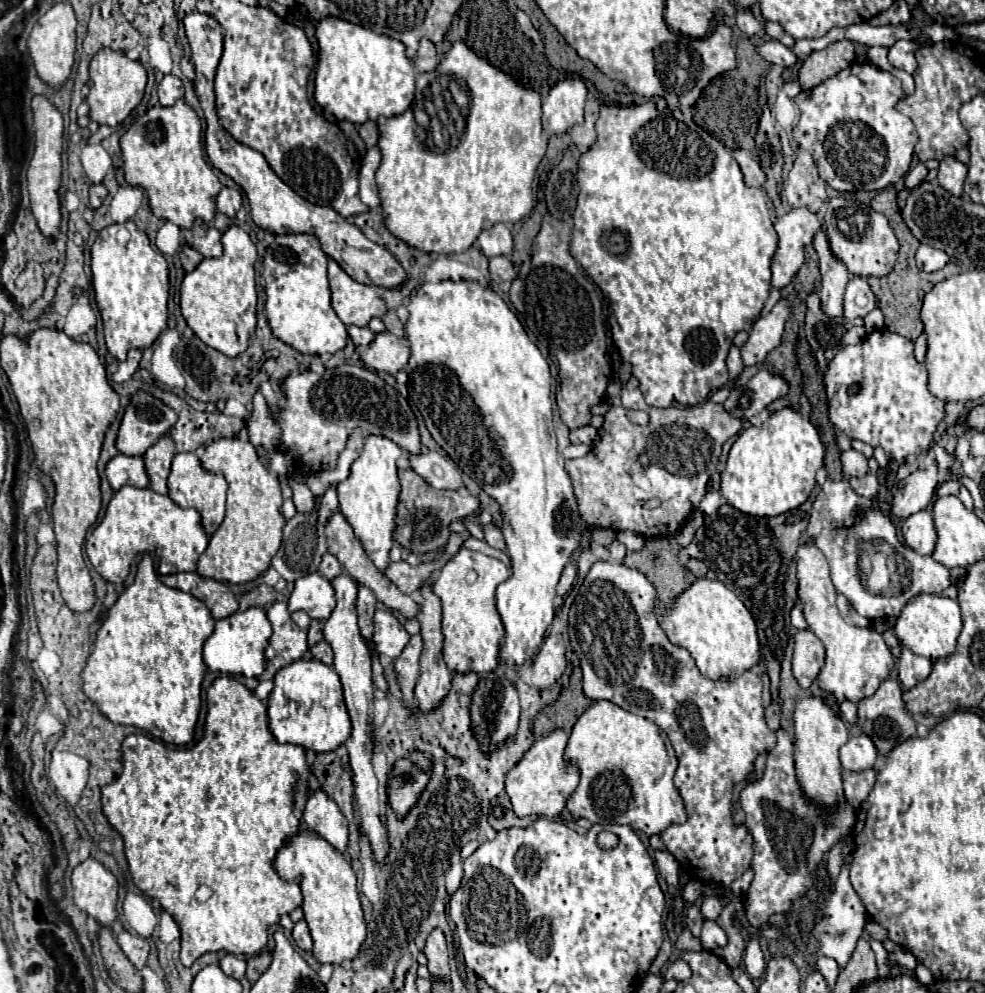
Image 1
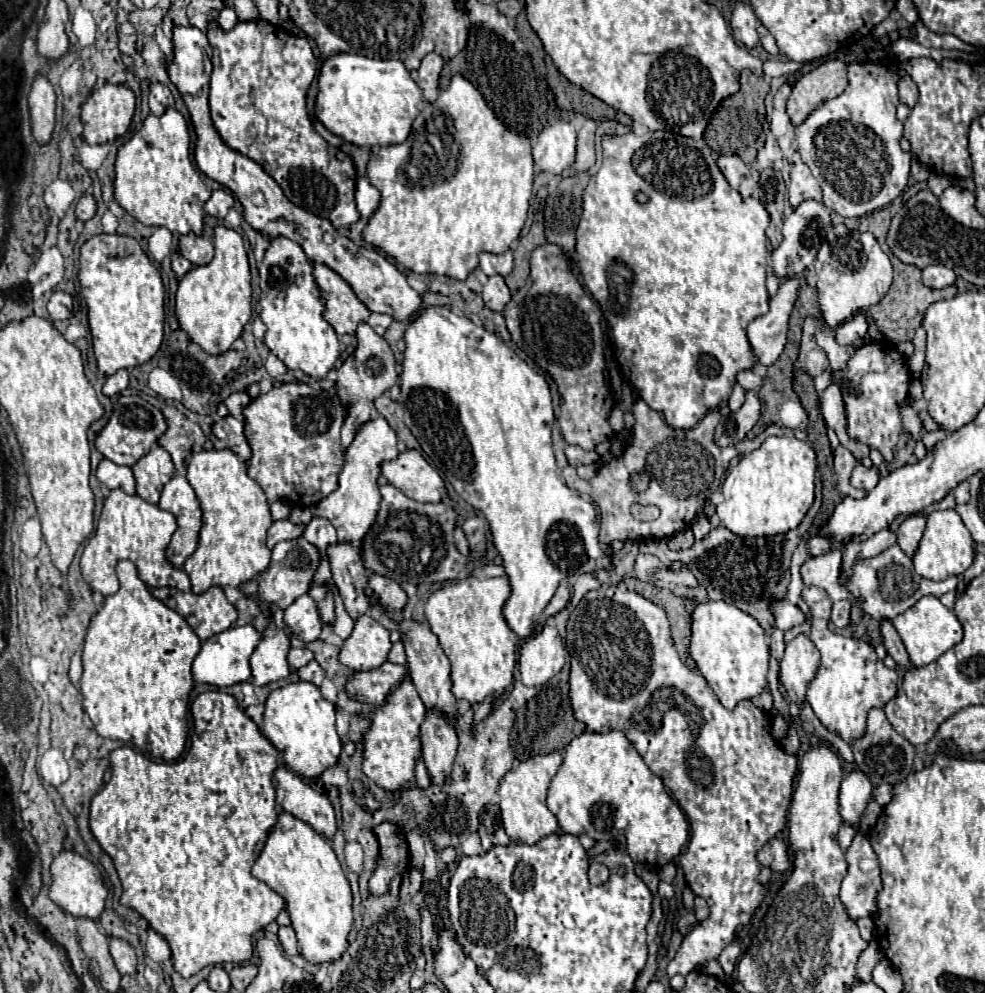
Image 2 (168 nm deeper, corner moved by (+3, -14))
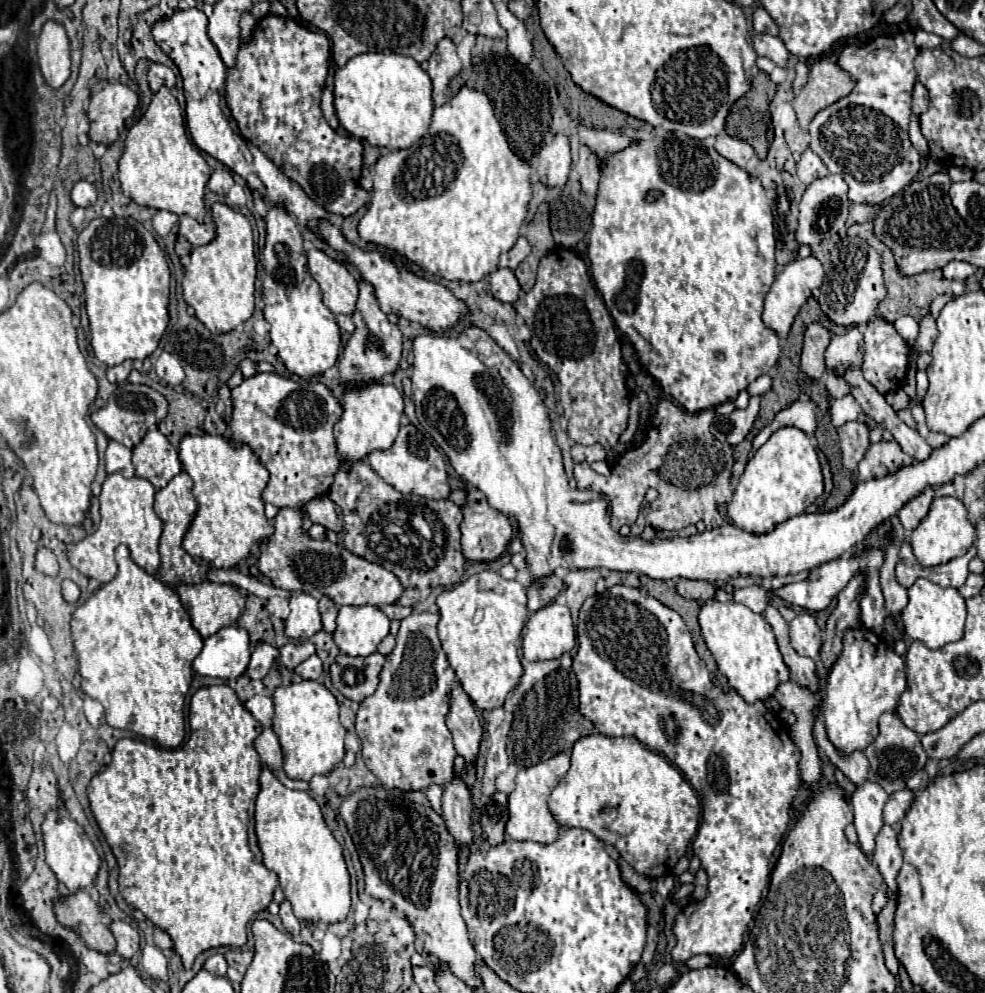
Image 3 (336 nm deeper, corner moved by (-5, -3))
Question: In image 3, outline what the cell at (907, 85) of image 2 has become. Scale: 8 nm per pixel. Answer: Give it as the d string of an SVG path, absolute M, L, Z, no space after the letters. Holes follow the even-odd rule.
M917 82L913 88L913 112L919 116L921 112L927 110L927 104L929 104L929 92L921 82Z

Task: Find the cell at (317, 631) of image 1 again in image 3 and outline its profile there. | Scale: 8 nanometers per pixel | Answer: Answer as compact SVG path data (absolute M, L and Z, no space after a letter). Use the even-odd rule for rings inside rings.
M309 640L303 642L289 642L279 650L279 662L285 668L295 668L299 666L303 660L307 660L311 654L315 654L315 646Z

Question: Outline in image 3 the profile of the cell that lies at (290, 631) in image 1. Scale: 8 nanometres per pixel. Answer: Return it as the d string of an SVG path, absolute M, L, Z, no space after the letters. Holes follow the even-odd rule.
M271 644L255 646L255 650L251 654L249 668L247 668L247 676L253 678L253 680L265 678L277 658L279 658L279 648L277 646L271 646Z

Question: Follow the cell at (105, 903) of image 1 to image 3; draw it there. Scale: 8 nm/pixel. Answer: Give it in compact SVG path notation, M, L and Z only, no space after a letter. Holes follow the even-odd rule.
M49 812L43 822L43 840L45 840L45 856L49 868L55 872L57 880L67 886L71 894L83 888L93 888L95 878L99 874L101 858L91 840L87 838L87 834L83 832L83 828L75 820L67 818L65 814Z

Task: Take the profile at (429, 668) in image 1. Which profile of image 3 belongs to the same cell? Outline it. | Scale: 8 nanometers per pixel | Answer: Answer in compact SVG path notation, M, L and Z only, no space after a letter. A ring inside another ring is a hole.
M455 774L443 786L443 820L455 836L457 846L471 842L471 796L465 782Z

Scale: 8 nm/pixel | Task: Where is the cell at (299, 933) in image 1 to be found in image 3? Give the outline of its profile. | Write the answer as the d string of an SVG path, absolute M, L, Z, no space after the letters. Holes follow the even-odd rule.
M285 900L283 904L281 904L281 910L279 910L279 918L281 918L281 922L283 922L283 926L285 926L285 930L291 934L291 936L299 936L299 932L301 932L301 922L295 918L295 914L293 914L293 910L291 910L291 904Z

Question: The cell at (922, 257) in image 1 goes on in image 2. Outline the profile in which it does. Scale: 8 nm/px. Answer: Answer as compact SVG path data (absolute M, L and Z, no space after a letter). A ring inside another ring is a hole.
M933 265L933 267L923 269L923 283L931 289L949 287L955 283L955 279L957 279L957 275L951 269L947 269L945 265Z

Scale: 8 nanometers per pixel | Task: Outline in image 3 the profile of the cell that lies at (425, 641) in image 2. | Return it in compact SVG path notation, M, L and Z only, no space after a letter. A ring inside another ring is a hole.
M455 682L449 690L449 714L447 714L447 728L453 734L455 750L465 758L473 760L479 752L481 742L481 722L475 714L473 702L463 692L461 682Z

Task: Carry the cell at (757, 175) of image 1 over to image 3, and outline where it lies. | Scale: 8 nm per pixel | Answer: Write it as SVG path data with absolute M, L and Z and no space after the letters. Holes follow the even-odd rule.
M721 134L721 136L717 138L715 150L717 150L723 158L727 158L729 162L737 164L739 168L745 168L747 162L755 156L753 148L751 148L747 142L737 140L737 138L731 138L731 136L727 136L727 134Z

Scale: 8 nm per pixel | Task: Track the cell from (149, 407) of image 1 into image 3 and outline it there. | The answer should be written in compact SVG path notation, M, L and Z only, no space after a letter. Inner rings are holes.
M127 382L123 386L121 384L117 386L117 390L109 396L107 406L93 412L91 420L99 430L103 430L107 434L107 438L121 442L127 448L135 448L143 440L149 426L159 424L165 416L167 416L167 400L161 392L157 392L149 386L143 386L143 384L129 384Z

